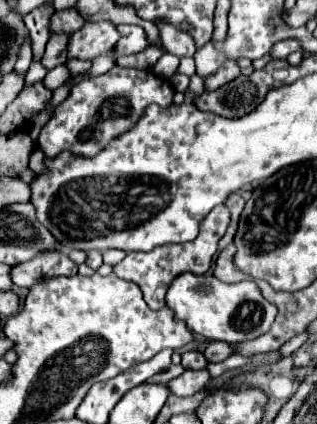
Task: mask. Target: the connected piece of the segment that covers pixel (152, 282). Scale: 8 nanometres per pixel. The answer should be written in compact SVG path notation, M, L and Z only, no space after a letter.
M225 205L221 207L215 207L201 223L201 229L199 229L199 235L195 241L189 241L189 243L181 243L181 245L159 245L147 253L143 251L133 251L133 253L127 253L127 257L117 263L113 267L113 273L121 279L129 279L133 283L137 283L143 291L143 297L147 301L147 305L157 311L157 309L163 309L165 307L165 293L167 293L167 287L171 285L171 281L183 273L183 271L191 271L195 275L203 275L209 271L211 267L211 261L213 261L213 255L217 253L217 243L219 239L223 237L225 229L229 225L229 211Z

